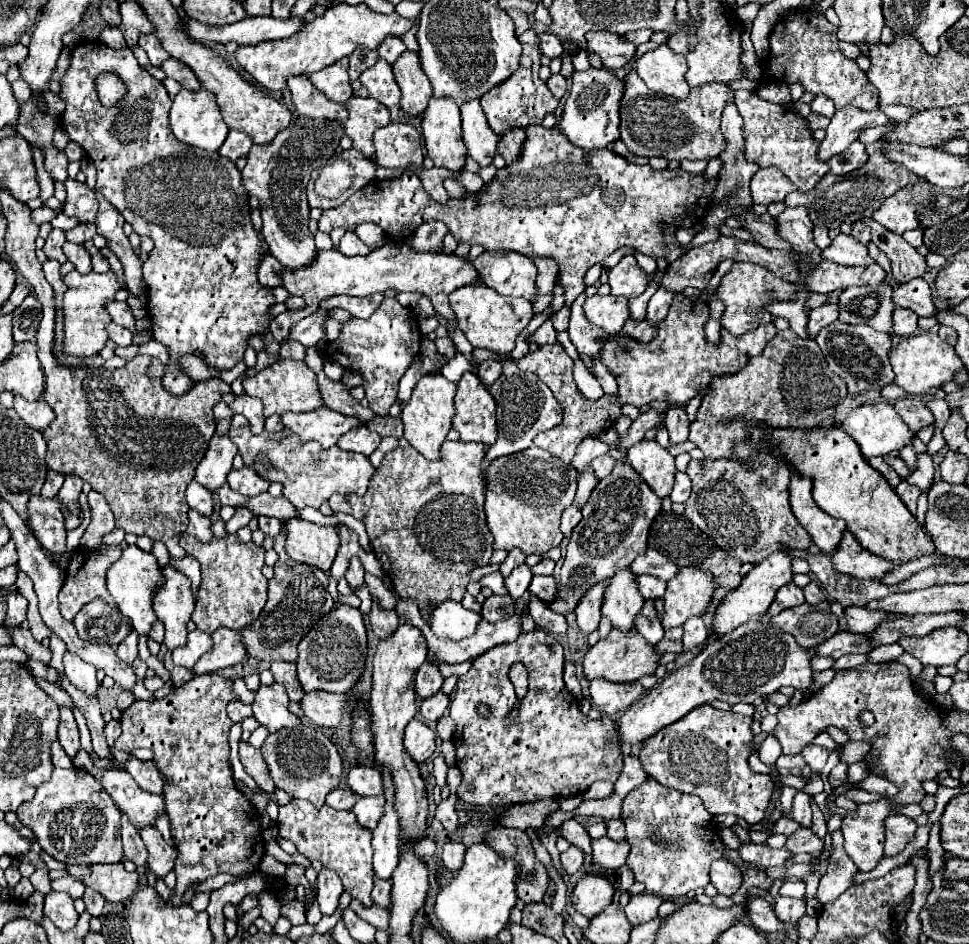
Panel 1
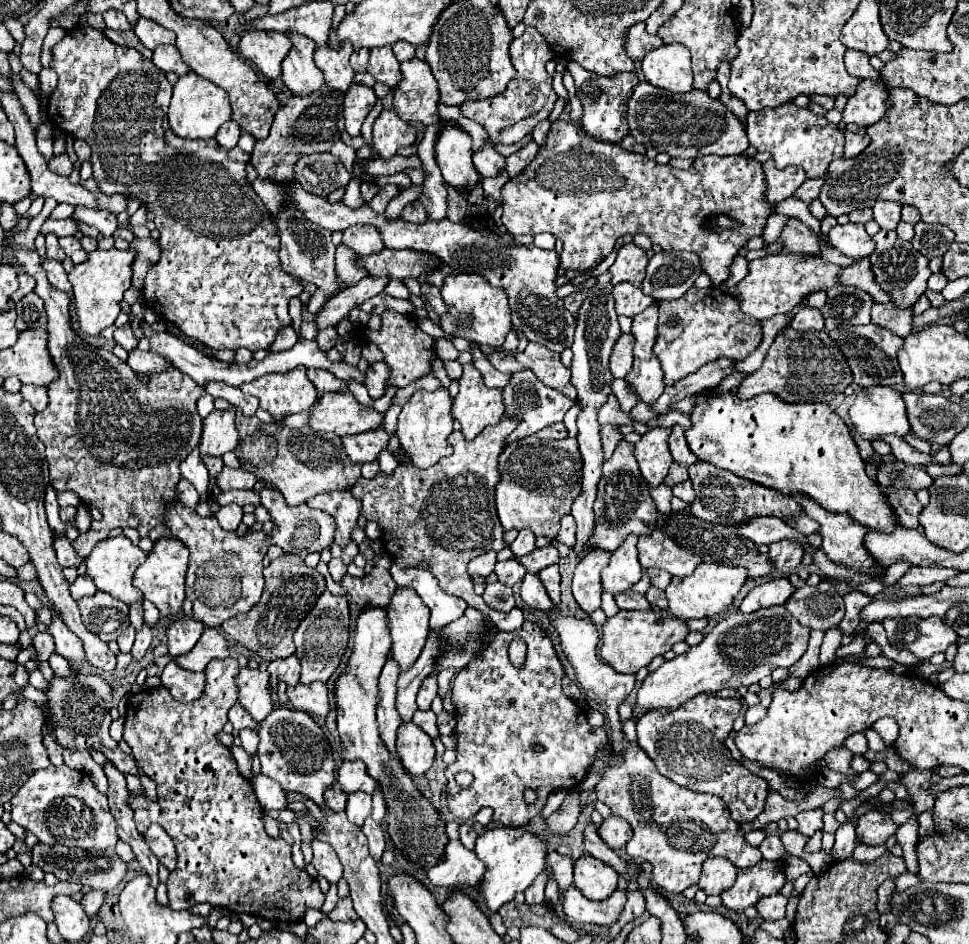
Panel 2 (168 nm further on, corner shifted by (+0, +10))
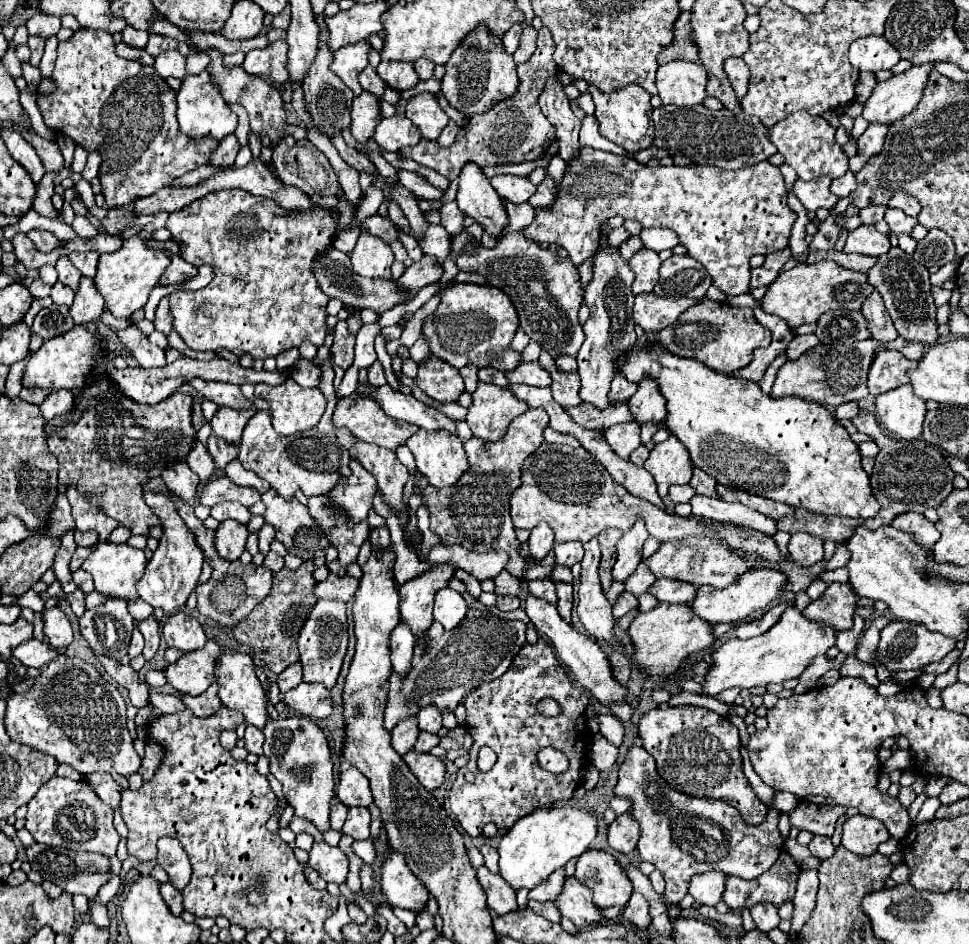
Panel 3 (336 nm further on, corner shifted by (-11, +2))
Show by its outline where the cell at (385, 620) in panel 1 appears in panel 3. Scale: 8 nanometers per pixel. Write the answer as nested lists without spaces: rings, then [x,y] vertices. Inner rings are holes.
[[[328,574],[326,580],[318,582],[314,588],[316,598],[328,598],[328,600],[342,600],[348,602],[354,592],[356,592],[358,580],[352,576],[338,576],[338,574]]]

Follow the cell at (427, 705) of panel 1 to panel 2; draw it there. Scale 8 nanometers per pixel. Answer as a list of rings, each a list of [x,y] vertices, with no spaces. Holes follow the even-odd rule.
[[[417,710],[413,714],[413,722],[423,732],[427,732],[431,738],[439,738],[439,730],[437,730],[437,724],[435,724],[435,712],[433,710]]]

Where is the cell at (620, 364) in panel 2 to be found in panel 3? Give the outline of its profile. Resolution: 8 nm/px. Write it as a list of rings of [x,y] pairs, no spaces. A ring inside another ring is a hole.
[[[616,374],[610,384],[608,400],[610,402],[628,402],[636,390],[638,390],[638,384],[630,384],[622,374]]]

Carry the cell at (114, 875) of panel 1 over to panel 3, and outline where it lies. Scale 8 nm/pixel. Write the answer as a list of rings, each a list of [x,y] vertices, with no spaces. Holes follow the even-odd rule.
[[[38,842],[32,846],[26,846],[26,858],[32,870],[38,872],[44,880],[54,882],[66,894],[84,894],[86,898],[94,898],[94,894],[98,894],[102,884],[106,884],[110,878],[120,874],[120,860],[116,856],[110,858],[94,852],[74,852],[66,848],[44,846]]]

